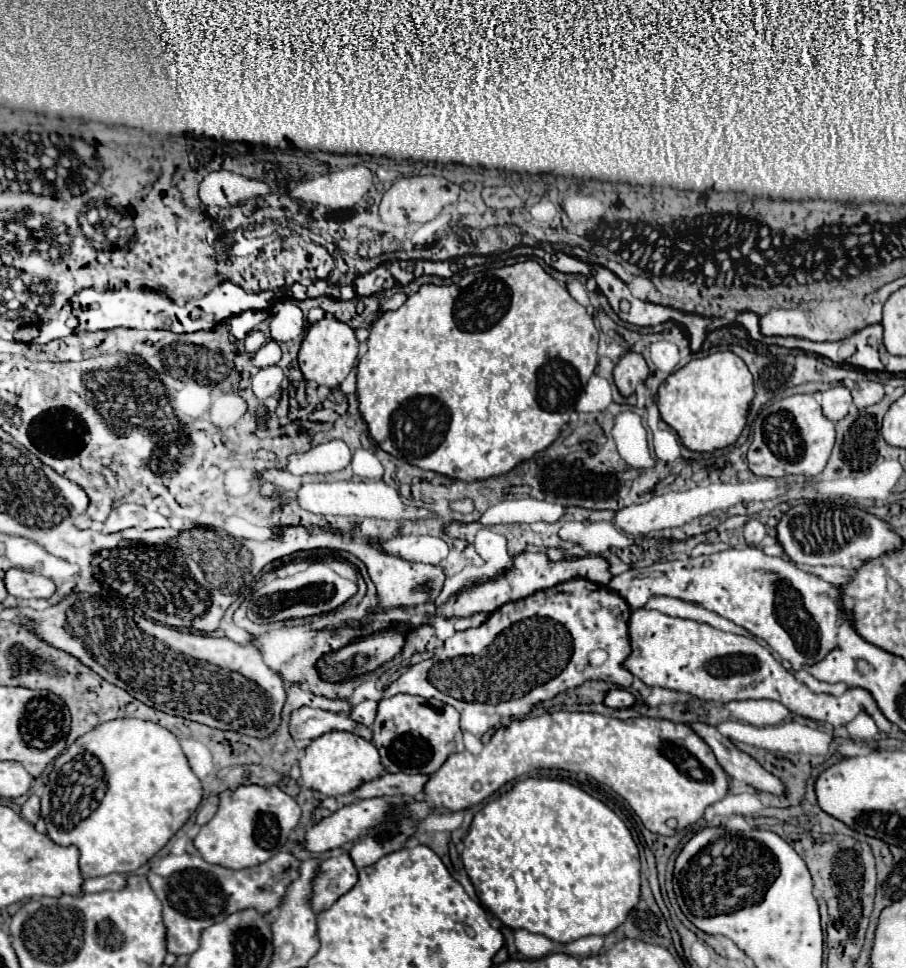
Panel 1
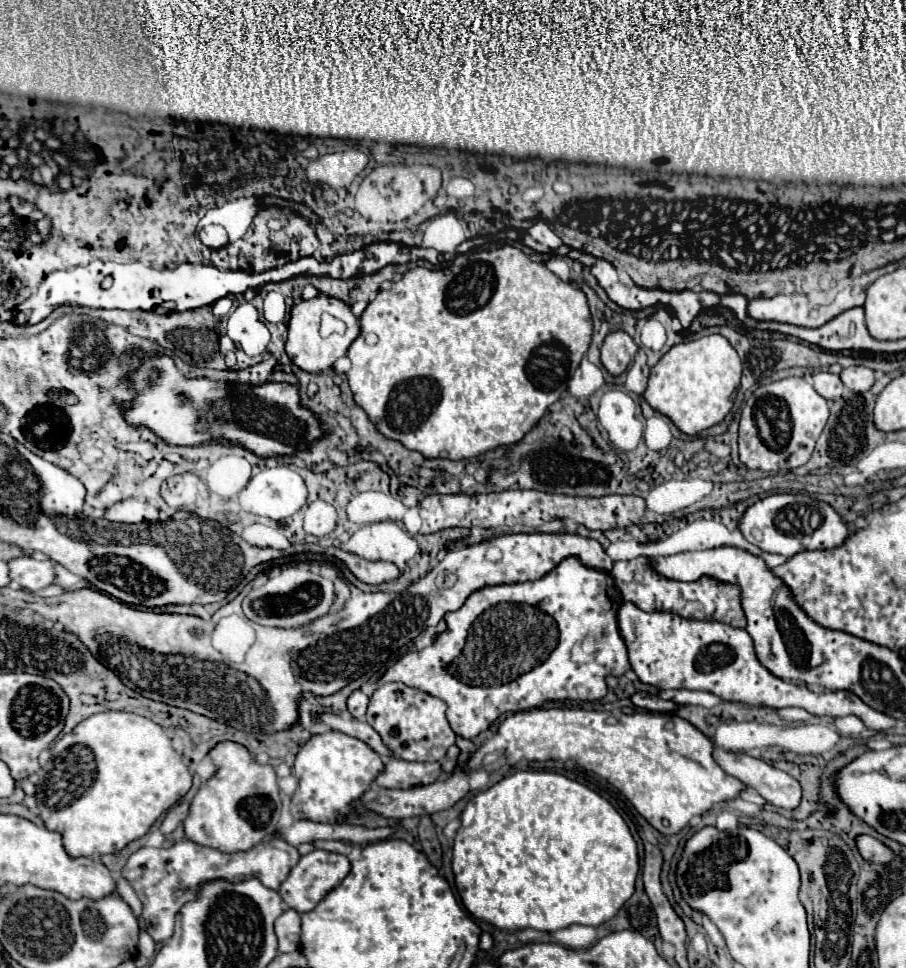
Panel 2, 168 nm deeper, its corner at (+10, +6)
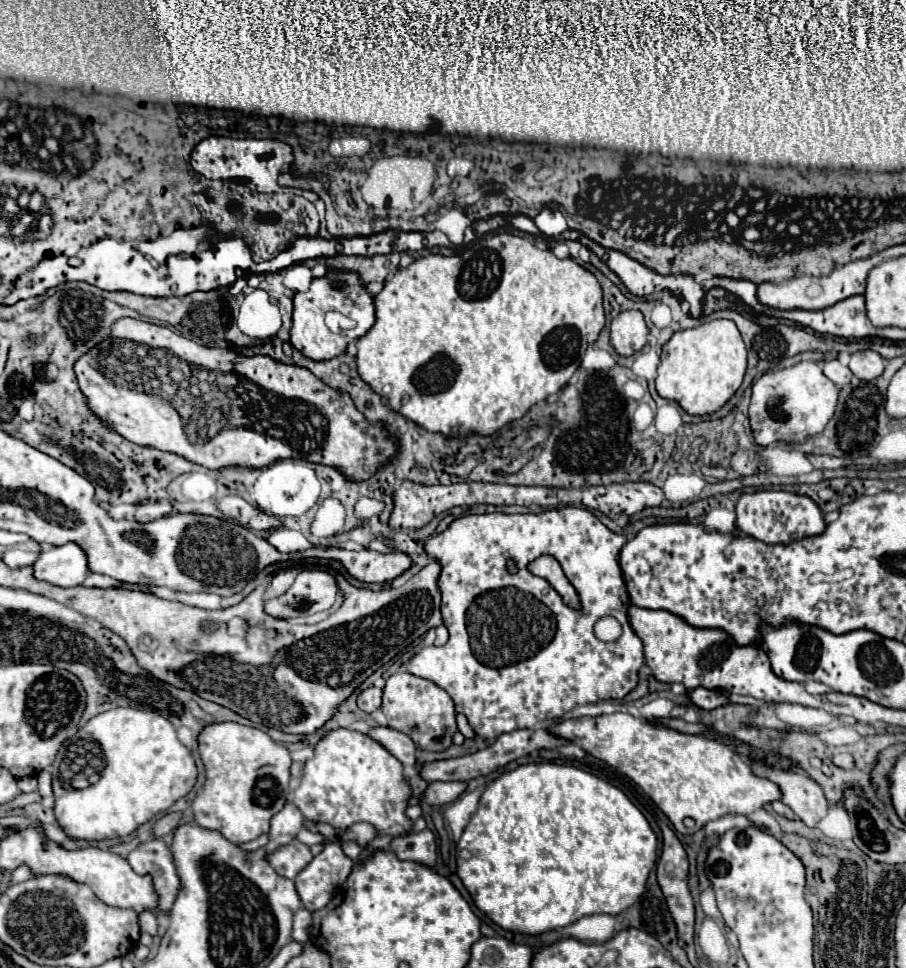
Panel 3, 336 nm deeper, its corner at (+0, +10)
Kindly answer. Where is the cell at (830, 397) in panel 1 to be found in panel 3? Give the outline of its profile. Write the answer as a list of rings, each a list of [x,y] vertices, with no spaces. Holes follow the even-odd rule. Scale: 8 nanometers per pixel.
[[[829,360],[823,364],[823,374],[837,386],[837,388],[843,388],[851,382],[851,370],[847,366],[843,366],[839,360]]]

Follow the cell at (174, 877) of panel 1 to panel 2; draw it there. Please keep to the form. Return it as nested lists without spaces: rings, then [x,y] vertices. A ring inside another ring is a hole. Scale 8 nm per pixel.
[[[273,838],[265,844],[253,846],[249,852],[225,854],[213,848],[205,848],[191,840],[173,844],[171,848],[139,848],[127,860],[121,870],[121,876],[133,886],[139,900],[143,902],[141,928],[145,928],[155,942],[165,942],[173,934],[175,914],[179,908],[197,896],[197,890],[203,882],[215,878],[227,878],[231,882],[243,882],[249,878],[259,878],[267,888],[277,890],[287,878],[291,868],[299,860],[295,846],[287,844],[283,838]]]

